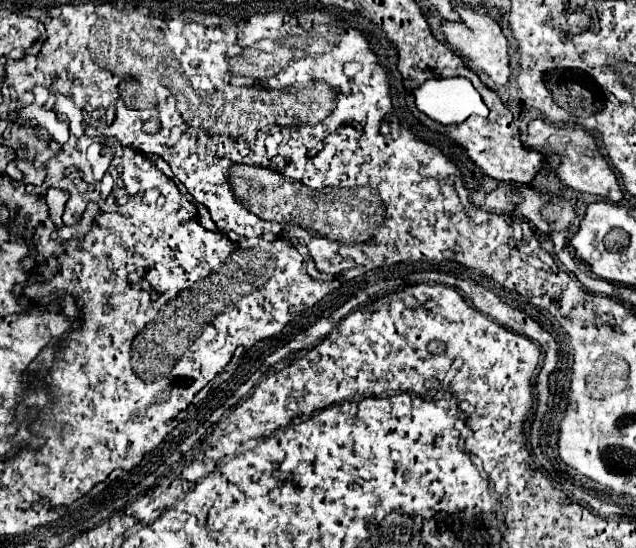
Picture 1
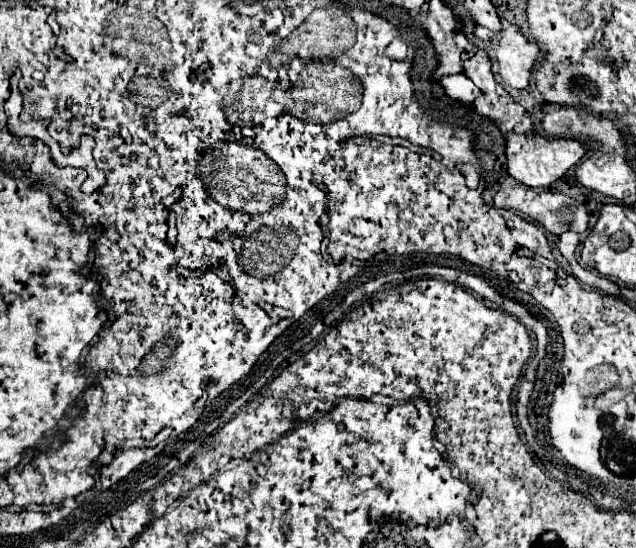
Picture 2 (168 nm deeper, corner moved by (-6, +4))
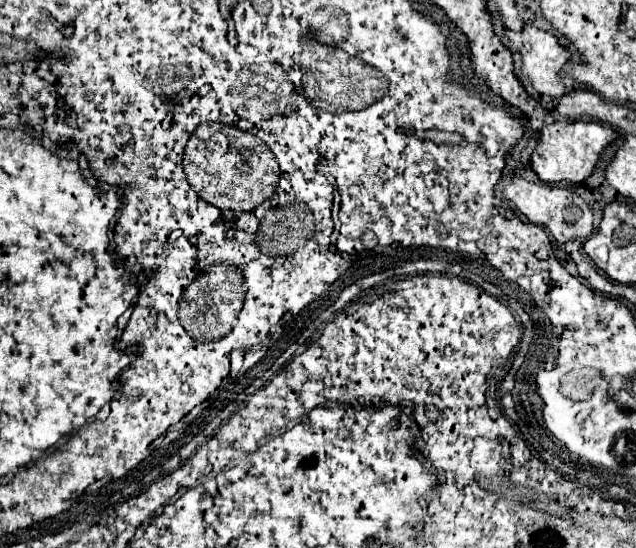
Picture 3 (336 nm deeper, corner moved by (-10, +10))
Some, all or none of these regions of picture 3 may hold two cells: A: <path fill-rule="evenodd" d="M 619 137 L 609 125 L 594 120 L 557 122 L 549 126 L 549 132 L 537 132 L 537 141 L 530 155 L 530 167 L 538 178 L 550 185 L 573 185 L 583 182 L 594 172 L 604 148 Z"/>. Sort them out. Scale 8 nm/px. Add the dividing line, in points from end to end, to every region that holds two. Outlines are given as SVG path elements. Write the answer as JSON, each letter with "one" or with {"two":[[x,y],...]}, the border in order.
{"A":"one"}

